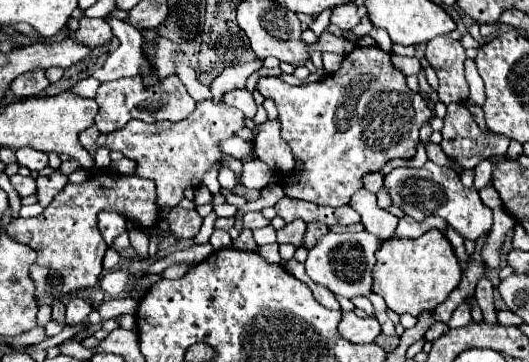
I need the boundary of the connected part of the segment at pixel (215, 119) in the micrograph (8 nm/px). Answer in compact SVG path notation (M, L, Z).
M202 101L202 103L198 103L196 105L196 109L186 117L186 119L182 119L182 121L176 121L176 123L170 123L170 121L162 121L162 123L144 123L144 121L130 121L128 125L126 125L126 129L120 129L120 131L114 131L114 133L110 133L110 135L100 135L100 139L96 141L98 143L98 147L110 147L112 151L122 151L128 159L132 159L138 167L136 167L136 175L138 177L144 177L144 179L152 179L154 181L154 185L156 185L156 197L158 197L158 205L160 207L176 207L182 199L184 199L184 189L188 189L188 187L192 187L192 189L196 189L200 183L202 183L202 175L206 173L206 169L208 167L212 167L212 165L218 165L218 167L222 167L222 163L220 163L220 157L222 157L222 151L218 149L218 141L220 139L226 139L226 137L230 137L230 135L234 135L236 131L240 131L240 129L244 129L244 113L242 111L238 111L238 109L234 109L234 107L230 107L230 105L226 105L226 103L214 103L214 101Z

